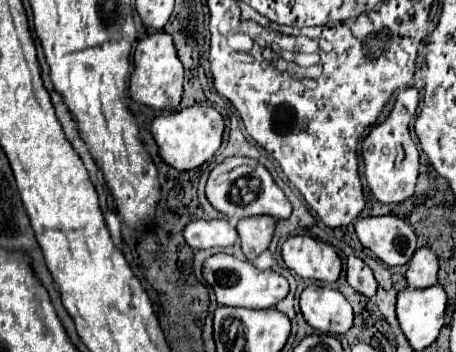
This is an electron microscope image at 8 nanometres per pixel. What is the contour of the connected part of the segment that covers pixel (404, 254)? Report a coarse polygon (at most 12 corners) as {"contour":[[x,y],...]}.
{"contour":[[397,216],[357,218],[361,244],[389,266],[407,264],[415,232]]}

